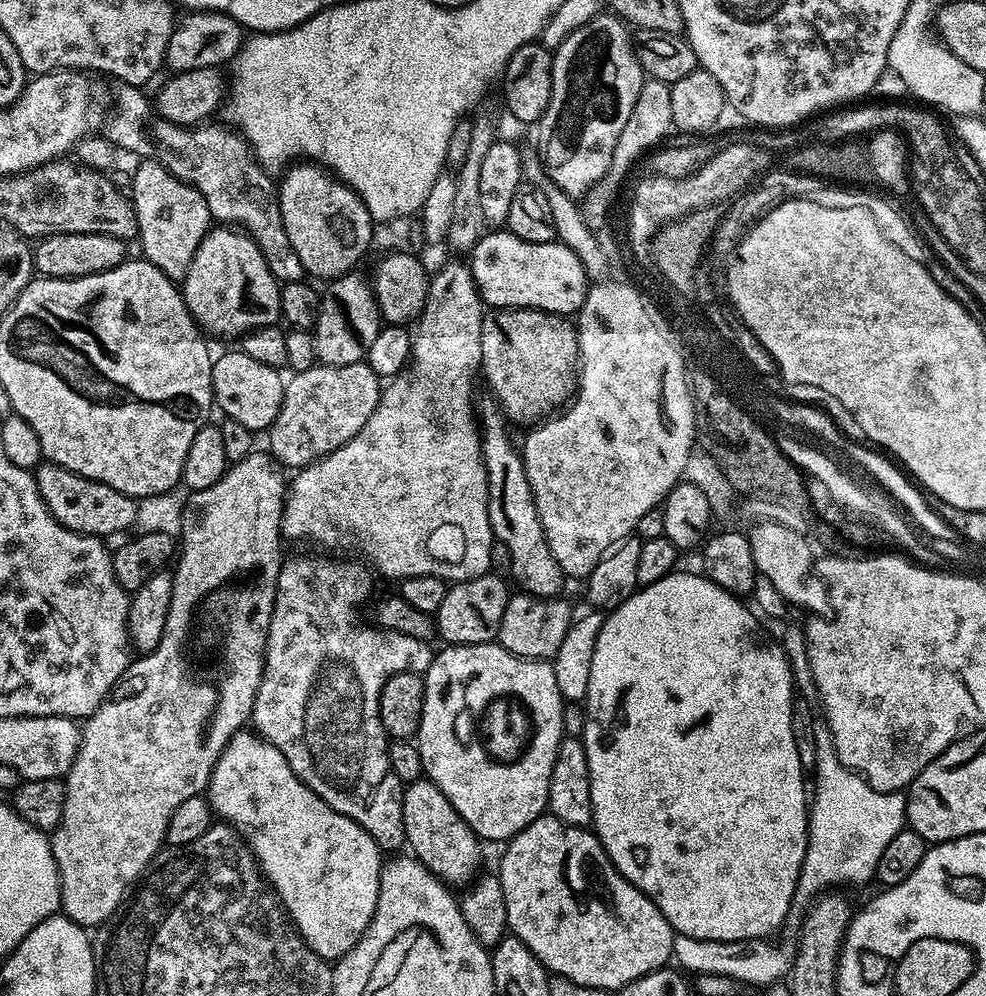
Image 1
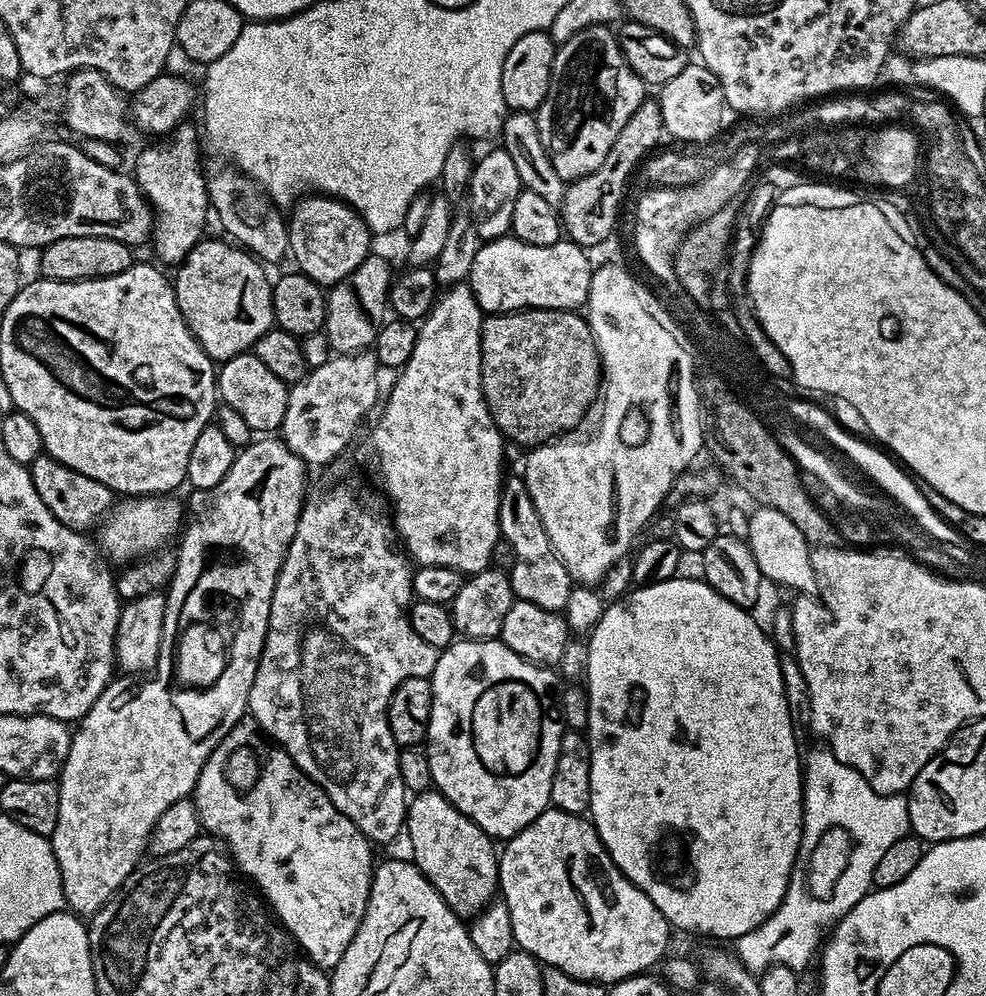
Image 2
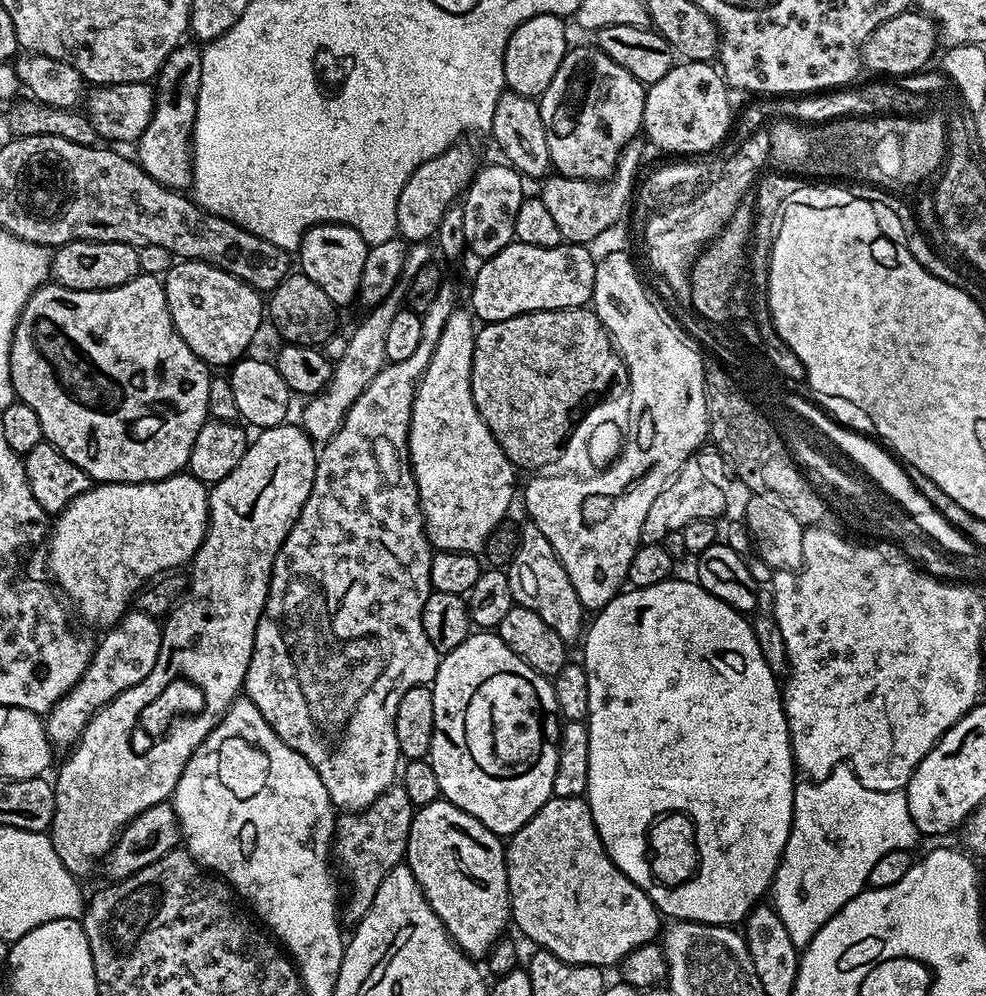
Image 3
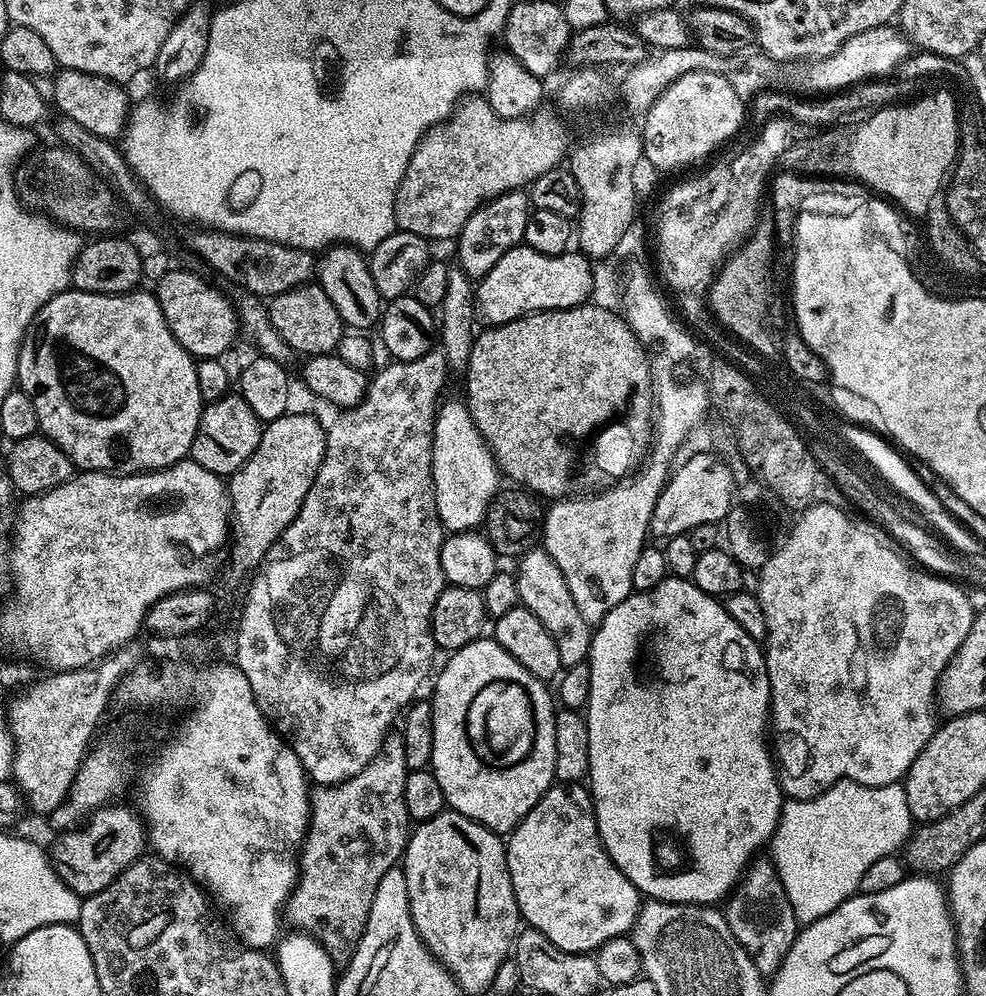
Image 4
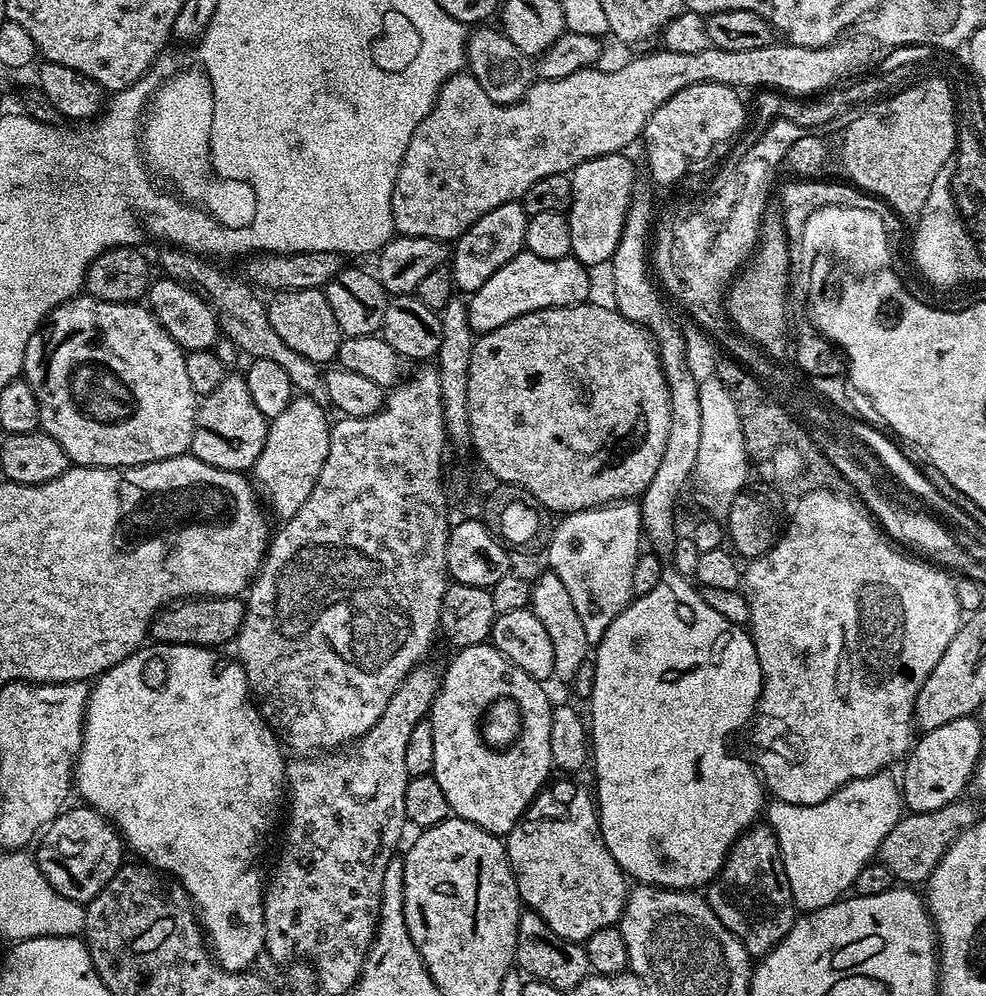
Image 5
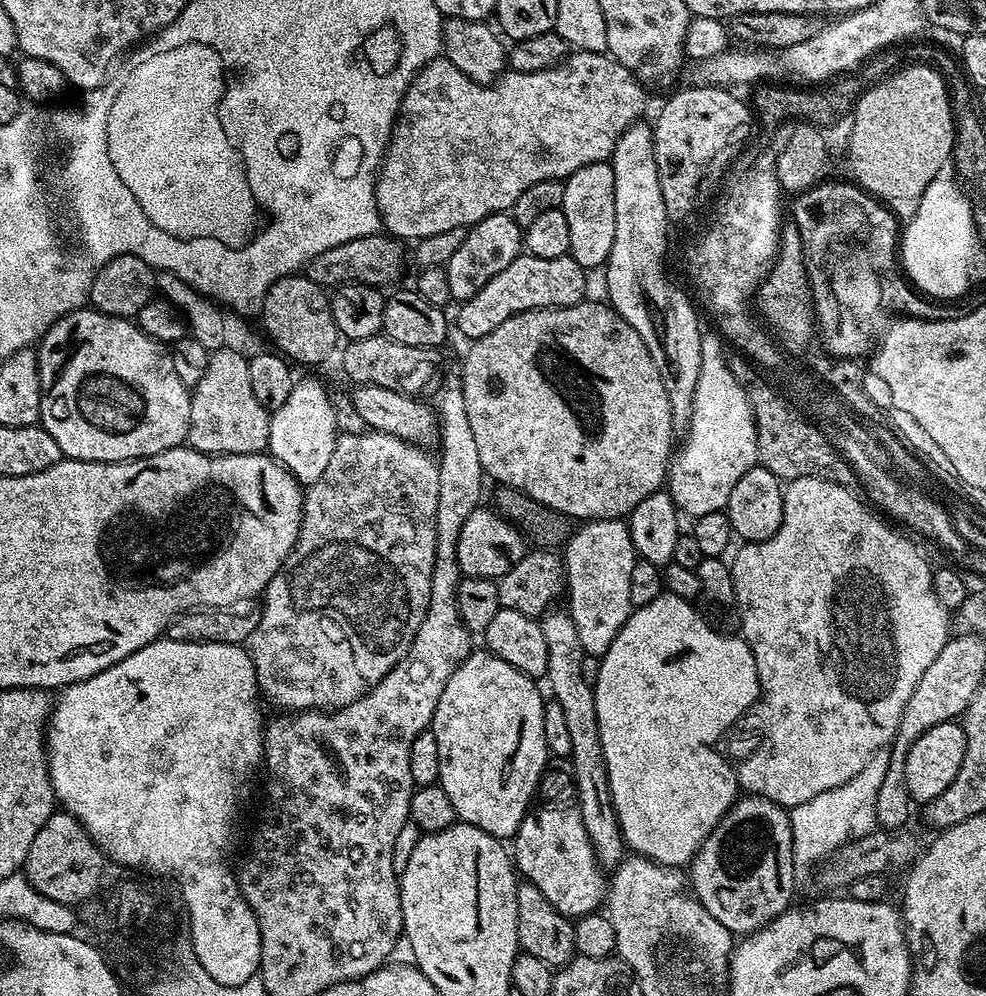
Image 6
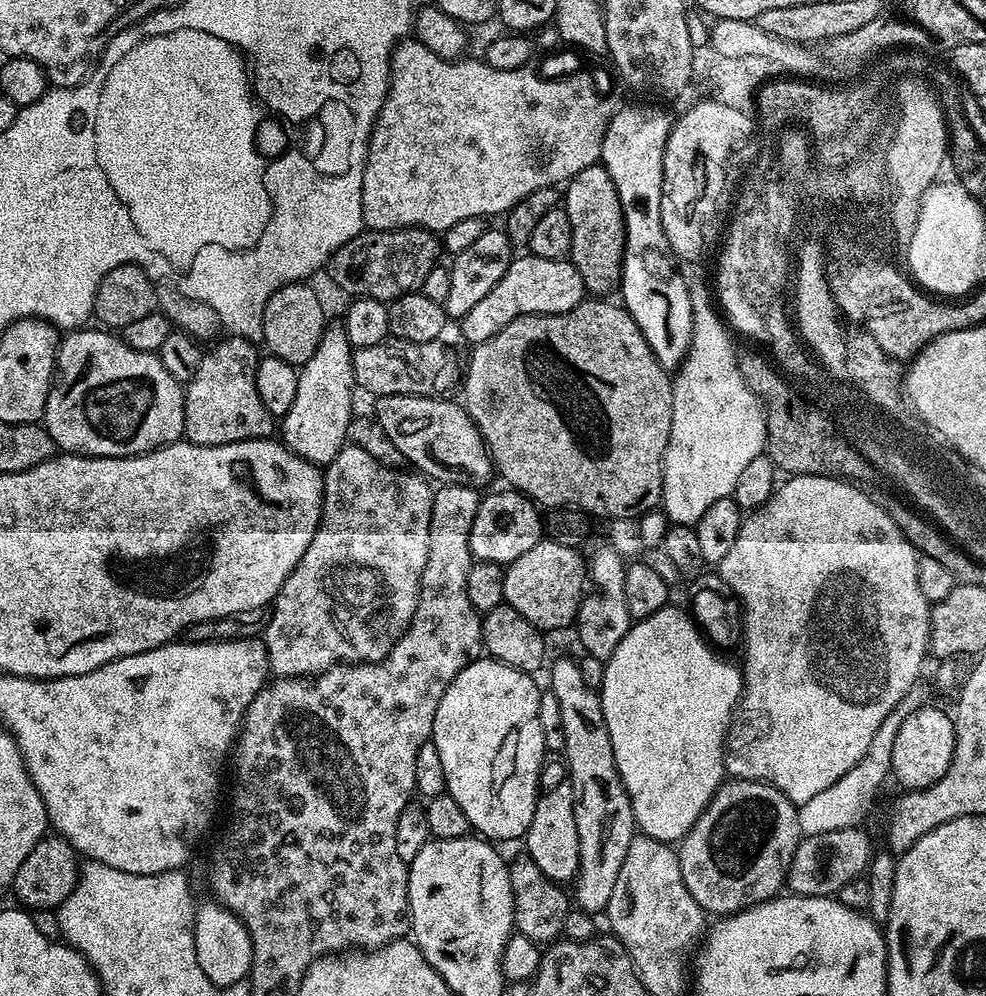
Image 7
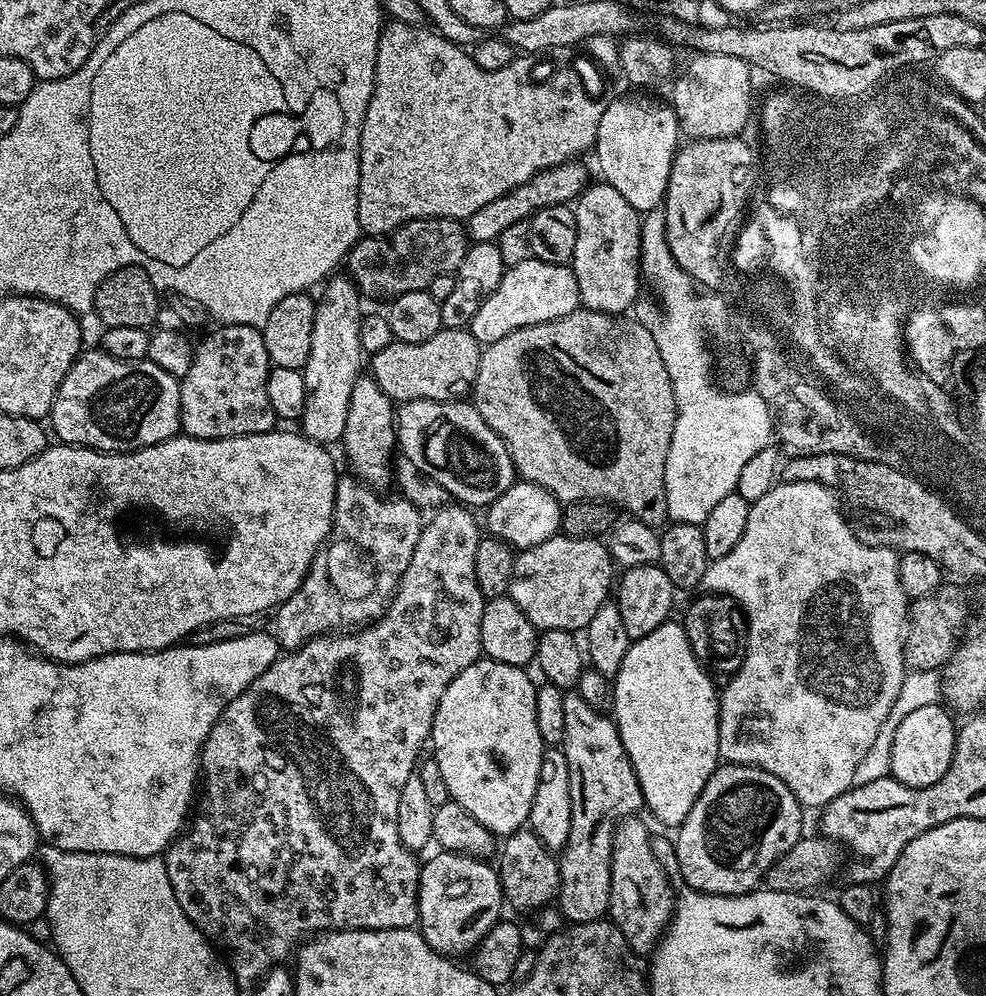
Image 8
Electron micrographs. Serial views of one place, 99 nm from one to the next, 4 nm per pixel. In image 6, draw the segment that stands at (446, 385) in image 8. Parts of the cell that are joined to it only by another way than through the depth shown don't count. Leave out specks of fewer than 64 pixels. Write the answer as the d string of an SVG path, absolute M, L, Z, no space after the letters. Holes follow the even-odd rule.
M383 334L349 340L343 348L339 353L340 364L344 367L345 374L353 380L351 383L356 386L386 386L386 390L403 392L405 396L415 397L417 394L424 394L420 392L426 391L432 383L435 385L442 376L439 356L441 353L434 348L402 346L402 342L394 342Z

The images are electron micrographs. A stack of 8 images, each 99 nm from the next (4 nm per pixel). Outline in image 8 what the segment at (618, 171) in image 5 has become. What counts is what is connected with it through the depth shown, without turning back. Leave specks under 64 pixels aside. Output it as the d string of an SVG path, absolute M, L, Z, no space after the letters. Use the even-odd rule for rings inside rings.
M606 182L600 184L589 183L584 191L579 195L574 204L576 214L576 225L578 226L578 238L574 242L574 254L572 255L571 270L574 278L578 282L578 294L580 295L580 303L583 307L594 310L595 312L611 312L613 314L624 314L633 307L637 297L641 295L642 277L640 271L640 224L641 213L634 210L634 206L630 206L630 202L626 202L626 198L622 198L622 194L618 194L618 190L614 190L614 186L610 186Z

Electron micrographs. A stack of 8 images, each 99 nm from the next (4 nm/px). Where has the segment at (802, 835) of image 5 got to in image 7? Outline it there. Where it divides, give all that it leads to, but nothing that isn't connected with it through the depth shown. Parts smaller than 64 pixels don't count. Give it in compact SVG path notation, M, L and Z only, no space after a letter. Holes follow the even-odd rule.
M916 690L907 692L902 702L898 702L898 706L890 710L886 722L878 726L878 734L874 734L874 742L870 742L870 750L866 750L866 754L860 759L858 766L854 766L854 770L842 774L842 778L838 778L834 786L826 786L822 794L814 794L810 802L799 805L800 831L804 836L830 834L830 830L855 828L865 823L864 815L867 814L872 799L879 794L884 779L889 779L892 771L892 751L894 750L894 738L898 738L898 726L902 726L902 722L906 722L909 714L921 707L922 700L918 692Z

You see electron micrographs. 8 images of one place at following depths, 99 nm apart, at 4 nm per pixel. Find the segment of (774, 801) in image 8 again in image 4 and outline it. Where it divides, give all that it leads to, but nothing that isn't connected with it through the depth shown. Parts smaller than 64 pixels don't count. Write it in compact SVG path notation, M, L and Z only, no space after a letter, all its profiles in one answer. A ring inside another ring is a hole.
M768 858L759 860L745 871L722 911L734 938L738 938L746 954L750 954L761 976L771 978L776 975L790 946L795 942L798 925L794 910L786 898L786 890L776 873L775 864Z

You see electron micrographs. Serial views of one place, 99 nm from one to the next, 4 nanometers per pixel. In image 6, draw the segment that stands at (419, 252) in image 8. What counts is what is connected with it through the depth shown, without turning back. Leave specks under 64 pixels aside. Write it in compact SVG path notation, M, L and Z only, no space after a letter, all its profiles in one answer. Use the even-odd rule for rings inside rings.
M377 234L366 238L354 238L354 242L342 242L331 250L322 250L306 266L306 274L325 290L335 290L341 284L365 284L371 288L383 289L384 284L392 284L404 272L404 248L399 239L387 234Z

